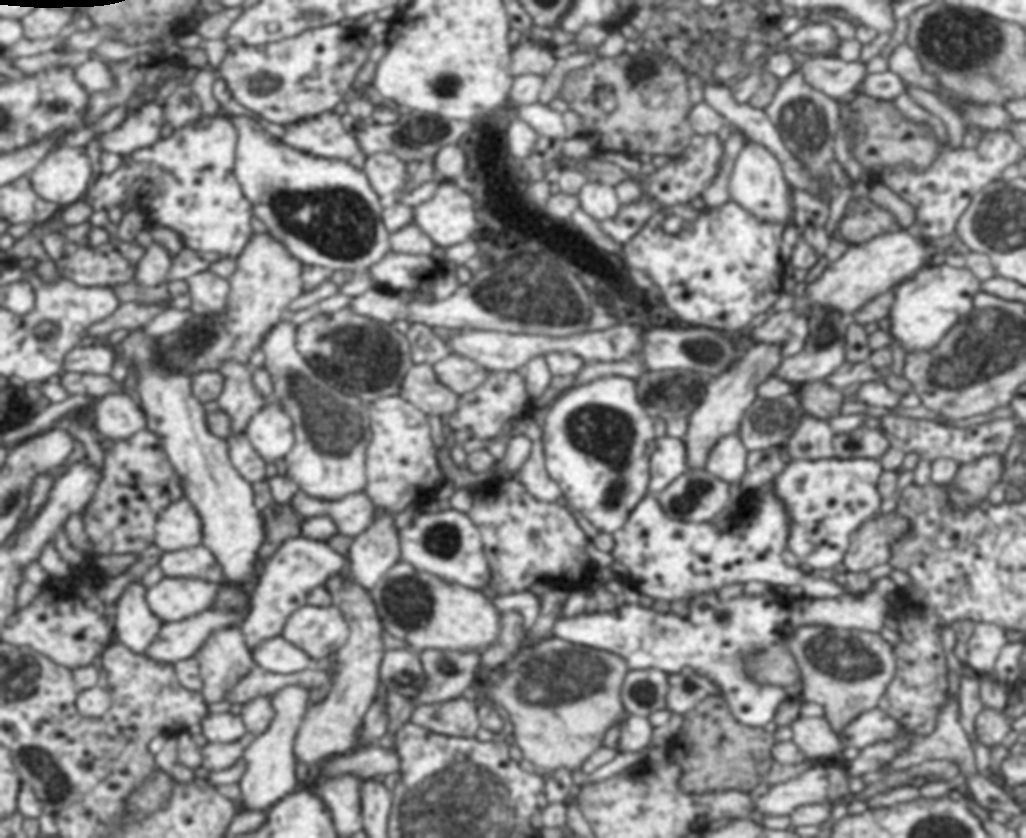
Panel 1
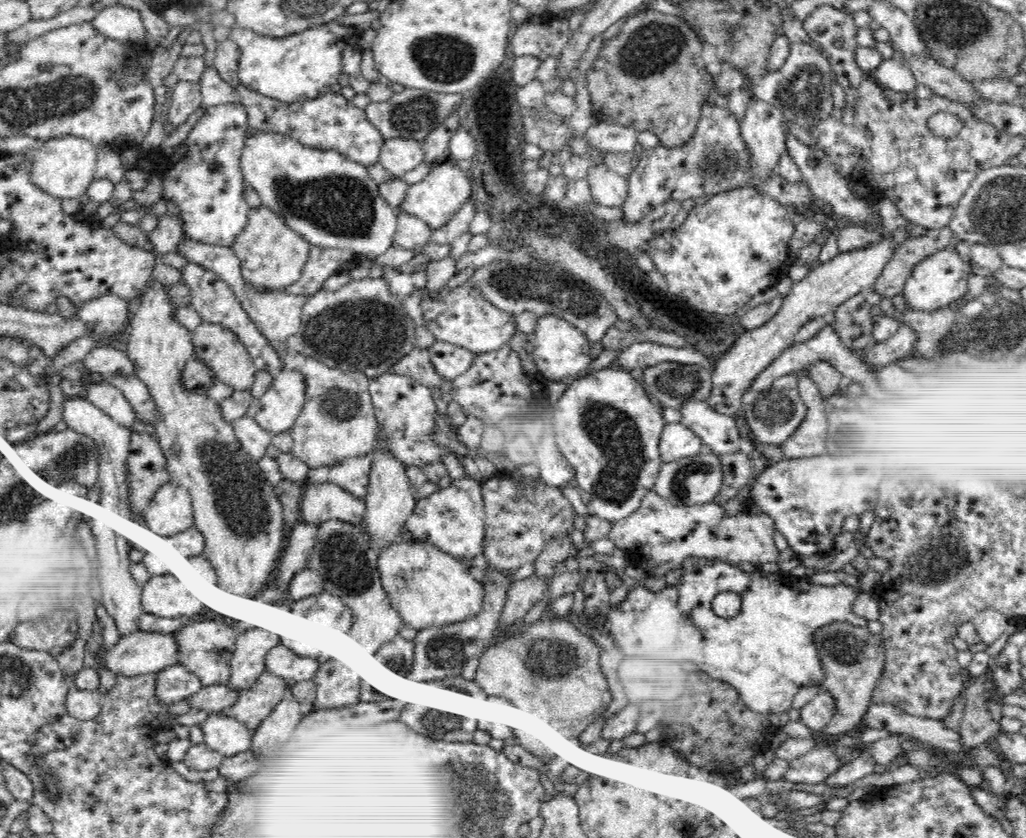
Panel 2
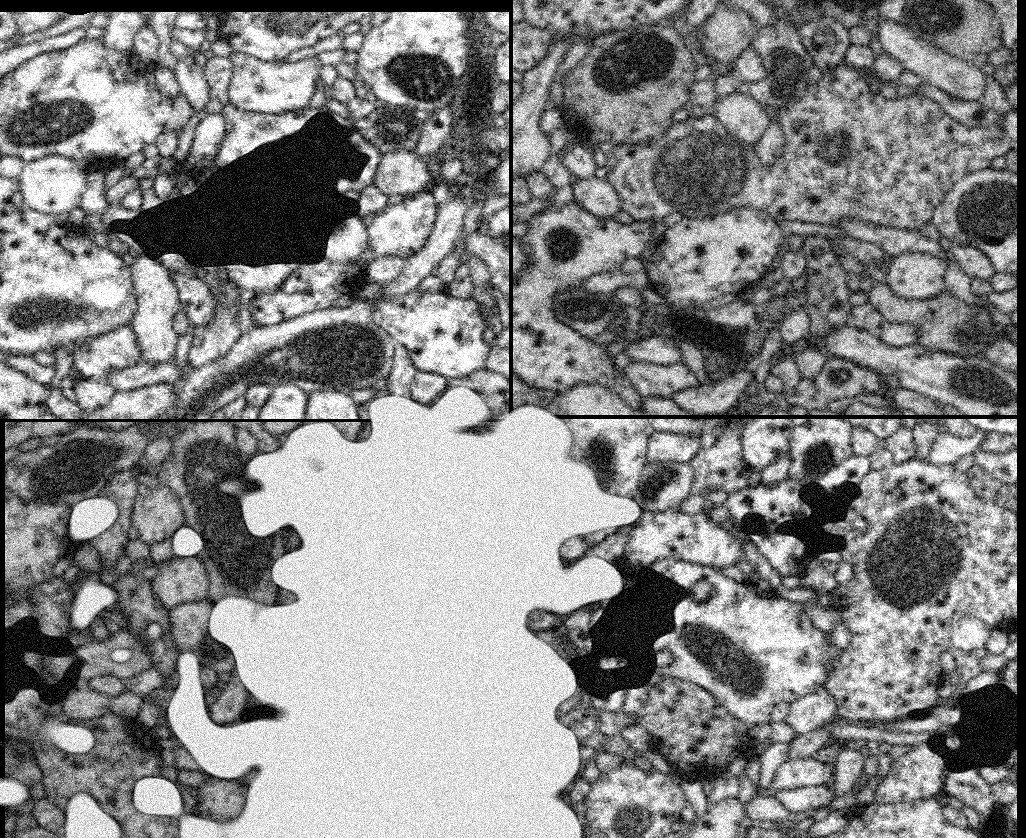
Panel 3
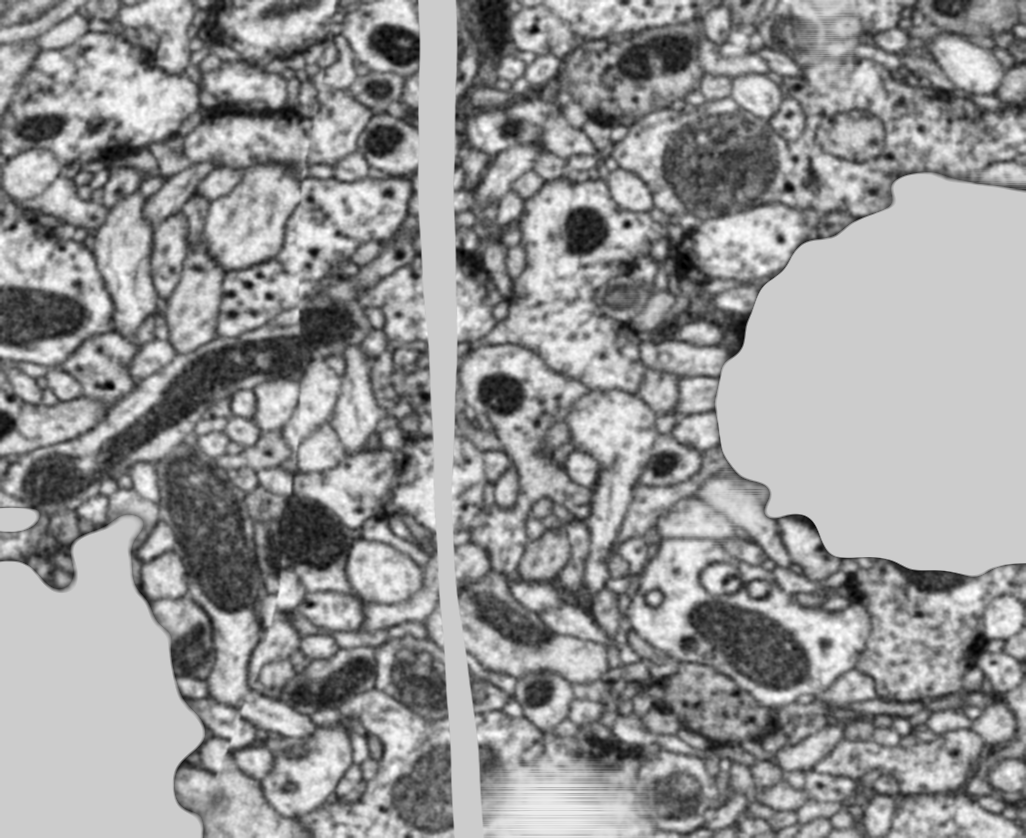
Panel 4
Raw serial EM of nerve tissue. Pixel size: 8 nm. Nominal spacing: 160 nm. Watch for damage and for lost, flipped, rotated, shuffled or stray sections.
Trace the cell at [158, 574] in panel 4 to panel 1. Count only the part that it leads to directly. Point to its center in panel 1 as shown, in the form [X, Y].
[173, 600]

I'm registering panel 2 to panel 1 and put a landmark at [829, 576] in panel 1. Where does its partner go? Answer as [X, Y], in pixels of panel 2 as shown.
[834, 566]

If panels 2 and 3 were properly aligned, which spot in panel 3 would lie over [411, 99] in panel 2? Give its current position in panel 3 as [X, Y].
[400, 124]

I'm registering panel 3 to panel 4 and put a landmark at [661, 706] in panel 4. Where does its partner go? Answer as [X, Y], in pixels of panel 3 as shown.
[627, 720]

